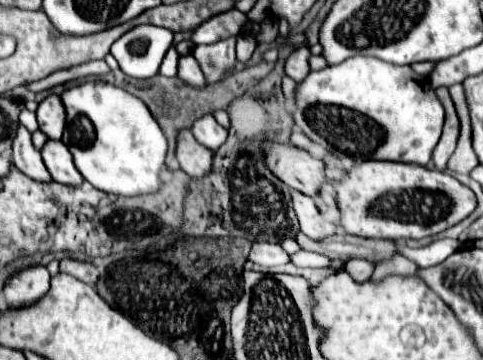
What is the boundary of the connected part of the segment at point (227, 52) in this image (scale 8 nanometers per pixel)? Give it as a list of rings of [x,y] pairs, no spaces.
[[[226,38],[216,44],[194,48],[192,54],[202,68],[206,82],[218,82],[226,76],[226,72],[230,68],[234,68],[234,64],[236,64],[234,46],[236,46],[236,38]]]

